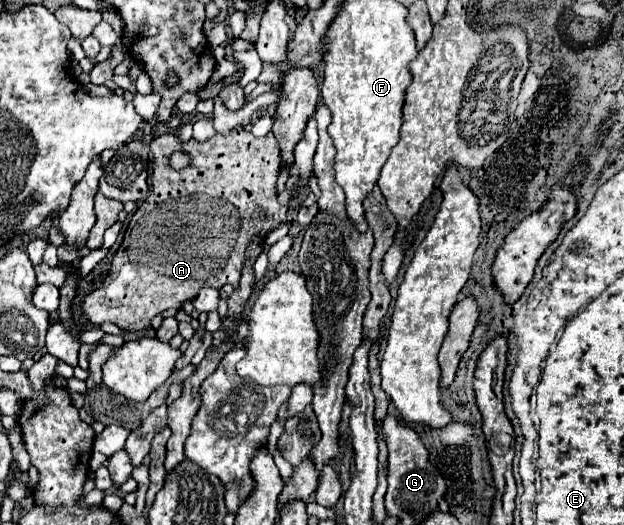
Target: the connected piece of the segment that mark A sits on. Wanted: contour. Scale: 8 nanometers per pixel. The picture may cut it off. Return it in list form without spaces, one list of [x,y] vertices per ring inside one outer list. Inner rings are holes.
[[[238,126],[230,134],[214,134],[206,142],[190,138],[182,142],[176,132],[160,134],[152,138],[150,150],[154,154],[152,192],[140,202],[132,214],[124,240],[116,250],[110,270],[106,272],[98,290],[84,298],[84,316],[94,322],[112,322],[128,332],[144,332],[150,328],[154,316],[168,308],[180,308],[182,302],[194,300],[200,288],[210,286],[220,290],[224,284],[232,284],[234,290],[240,284],[246,250],[254,236],[266,238],[272,230],[284,224],[280,216],[280,202],[276,194],[276,180],[280,174],[280,150],[272,132],[264,138],[256,138],[246,128]],[[174,150],[186,150],[192,162],[184,170],[172,170],[168,156]]]

